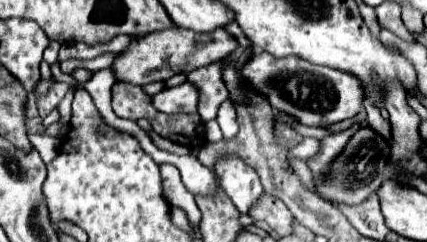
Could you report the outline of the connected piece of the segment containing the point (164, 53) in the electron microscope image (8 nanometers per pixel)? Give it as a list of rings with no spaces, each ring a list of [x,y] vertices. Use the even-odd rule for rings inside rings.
[[[172,26],[168,30],[152,32],[132,42],[112,64],[116,72],[116,80],[132,82],[132,84],[150,84],[154,80],[168,80],[174,74],[188,74],[200,66],[212,64],[230,56],[238,48],[238,40],[228,34],[224,28],[216,28],[214,32],[190,32],[180,26]]]

